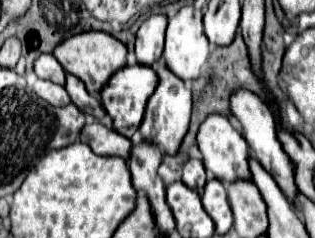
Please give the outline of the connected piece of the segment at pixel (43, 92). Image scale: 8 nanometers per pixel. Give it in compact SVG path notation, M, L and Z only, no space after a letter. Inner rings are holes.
M37 80L33 84L33 90L35 90L35 94L39 98L47 100L51 106L67 106L71 102L67 90L63 86L59 86L59 84L49 82L49 80Z

